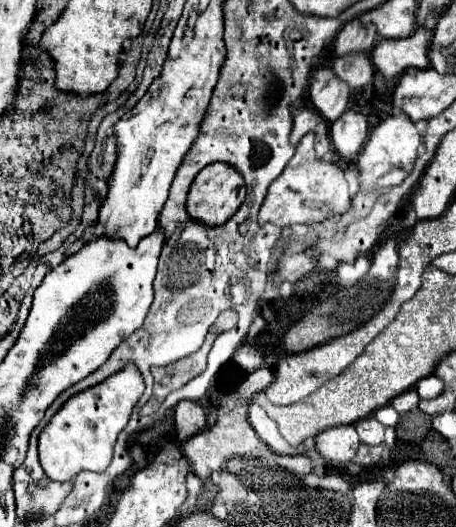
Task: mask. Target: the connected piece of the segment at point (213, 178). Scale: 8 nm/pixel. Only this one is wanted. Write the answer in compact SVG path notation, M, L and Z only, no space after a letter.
M211 163L207 165L193 181L189 199L187 199L187 211L195 221L201 221L205 225L223 225L245 201L245 181L243 175L237 173L237 169L229 163Z

